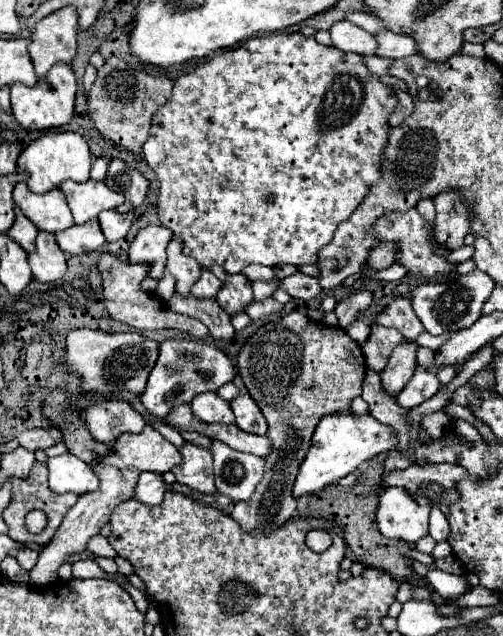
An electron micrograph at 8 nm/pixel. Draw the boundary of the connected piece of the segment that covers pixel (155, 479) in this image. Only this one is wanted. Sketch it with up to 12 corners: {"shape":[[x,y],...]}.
{"shape":[[141,472],[135,498],[147,506],[163,502],[165,482]]}

